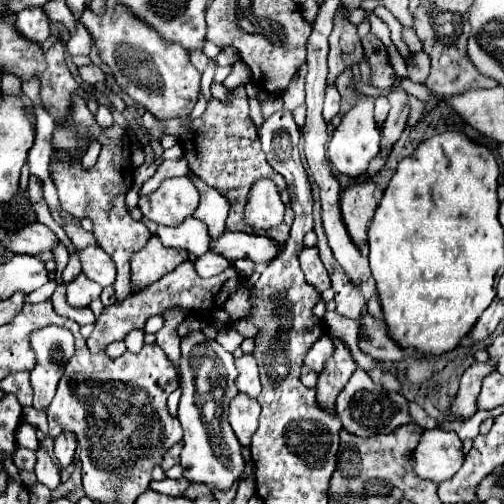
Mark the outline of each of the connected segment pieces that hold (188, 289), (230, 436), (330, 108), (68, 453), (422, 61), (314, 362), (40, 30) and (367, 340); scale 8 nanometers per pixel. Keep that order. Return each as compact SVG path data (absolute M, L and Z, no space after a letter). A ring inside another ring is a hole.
M184 261L172 273L168 273L168 277L162 277L160 281L156 281L156 285L150 285L148 289L144 289L136 295L130 295L120 305L114 303L110 307L104 307L102 315L94 323L94 331L86 339L88 349L92 353L100 353L112 341L122 341L130 331L134 331L134 329L144 331L144 325L150 317L164 315L168 309L174 309L174 307L180 307L182 311L196 311L196 313L206 313L206 315L210 315L210 311L214 311L212 317L220 315L220 317L214 317L216 321L220 321L222 325L234 325L236 321L246 319L252 311L252 303L250 303L252 287L254 285L248 279L244 279L242 275L238 275L238 271L234 267L228 267L226 271L218 273L210 279L202 279L194 271L194 263Z
M202 331L190 333L182 339L182 359L180 359L180 411L178 419L184 429L184 449L182 449L182 469L184 479L192 483L212 485L220 491L230 489L244 475L242 445L238 443L230 423L228 423L228 405L238 395L236 389L238 371L234 367L234 357L218 341L210 341ZM202 405L224 405L216 409L216 423L208 423L202 413Z
M330 85L326 89L326 99L324 99L324 111L322 111L324 121L330 123L334 115L338 115L338 111L340 111L340 93L336 91L336 85Z
M72 433L58 435L54 441L54 457L58 459L62 469L66 469L74 461L74 453L76 453L76 437L72 437Z
M422 51L422 53L414 53L412 57L414 65L408 65L408 73L410 73L410 81L414 83L424 83L426 77L430 75L430 57Z
M322 335L322 337L308 349L308 353L306 353L306 357L304 357L304 365L310 367L310 369L314 369L316 373L320 373L324 361L326 361L330 355L332 355L332 339L330 339L328 335Z
M42 7L36 9L24 9L24 13L16 15L14 29L20 37L42 45L50 37L50 21Z
M364 313L360 315L358 325L360 325L358 345L366 355L370 355L376 361L386 361L386 363L402 361L404 351L388 335L384 321L378 321L370 313Z

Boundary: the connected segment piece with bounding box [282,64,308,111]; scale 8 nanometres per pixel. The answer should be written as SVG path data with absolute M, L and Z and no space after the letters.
M304 64L300 67L297 73L294 75L294 79L290 81L288 89L282 93L282 99L284 99L284 109L286 111L294 111L296 107L304 105L305 103L305 89L304 81L307 74L307 66Z

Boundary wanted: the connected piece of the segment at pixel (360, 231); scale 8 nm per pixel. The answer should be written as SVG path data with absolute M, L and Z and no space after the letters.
M360 181L352 187L348 187L340 195L340 211L342 211L342 221L348 229L348 235L356 247L362 247L366 243L366 231L368 223L374 215L376 209L376 199L374 199L376 185L370 181Z

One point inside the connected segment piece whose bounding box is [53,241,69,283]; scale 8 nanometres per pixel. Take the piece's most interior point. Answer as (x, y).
(61, 256)

